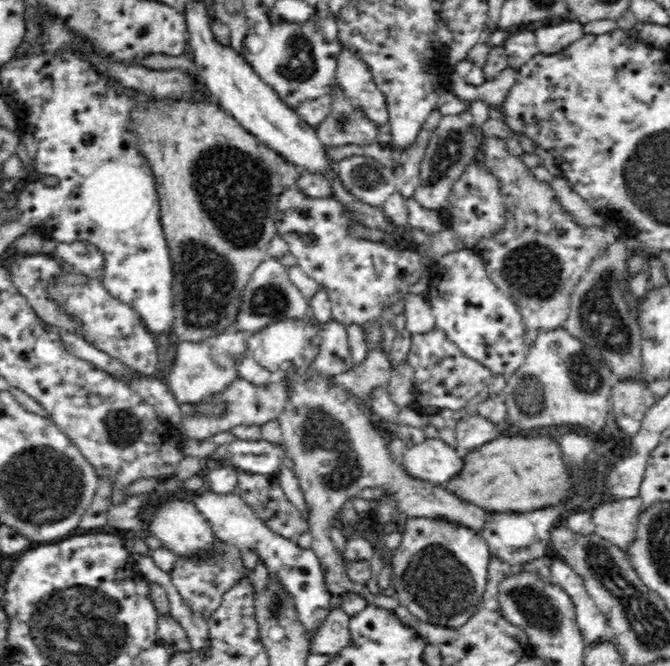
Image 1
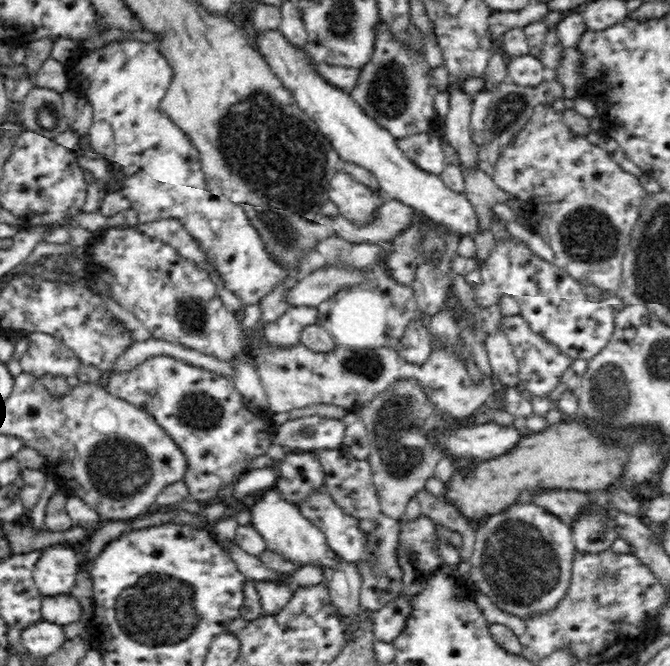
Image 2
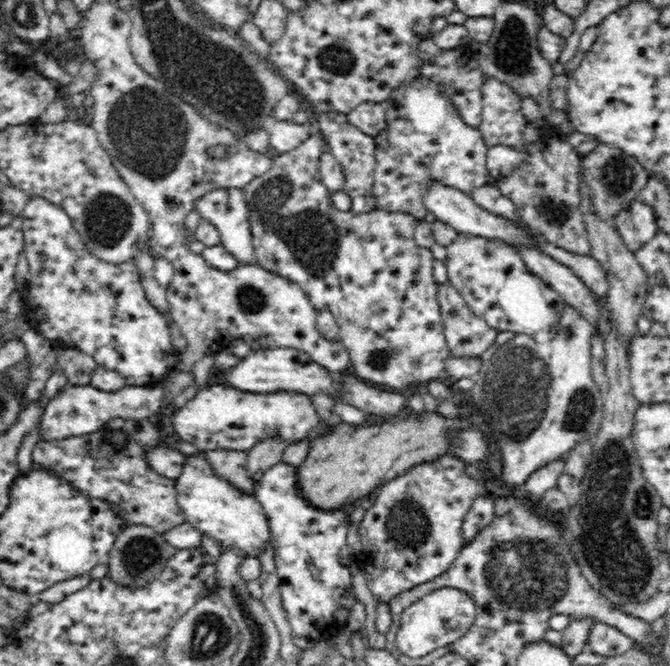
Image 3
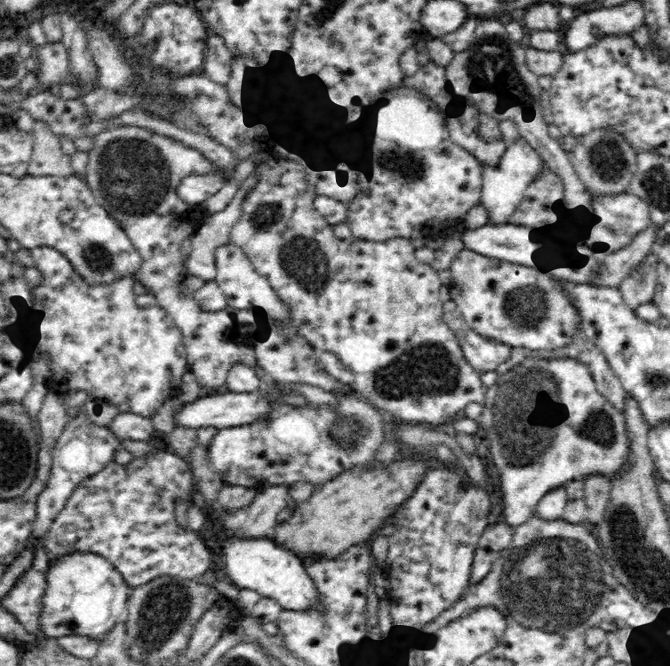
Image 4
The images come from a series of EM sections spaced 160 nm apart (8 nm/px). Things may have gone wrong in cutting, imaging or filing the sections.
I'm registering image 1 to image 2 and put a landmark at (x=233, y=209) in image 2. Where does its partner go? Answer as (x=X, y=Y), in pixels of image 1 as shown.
(x=156, y=224)

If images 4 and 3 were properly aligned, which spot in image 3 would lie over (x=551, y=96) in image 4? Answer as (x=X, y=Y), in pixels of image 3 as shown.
(x=569, y=84)

